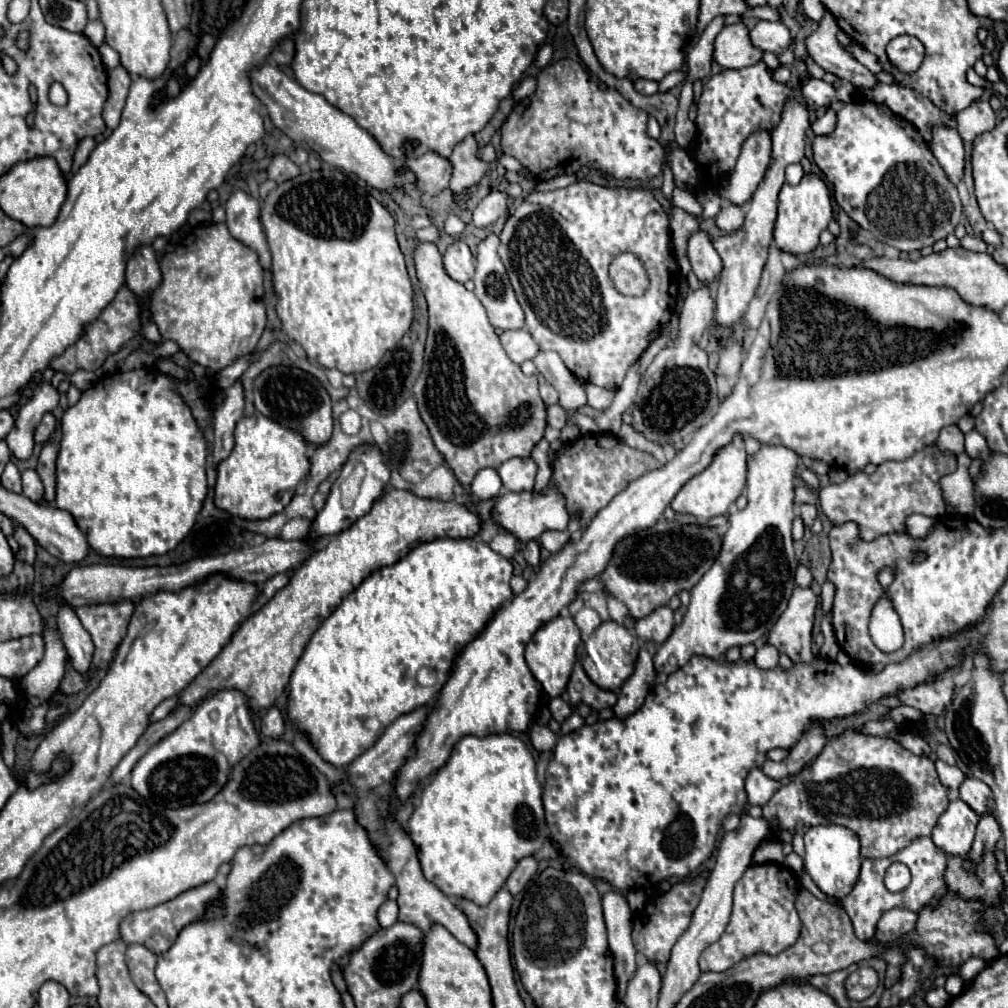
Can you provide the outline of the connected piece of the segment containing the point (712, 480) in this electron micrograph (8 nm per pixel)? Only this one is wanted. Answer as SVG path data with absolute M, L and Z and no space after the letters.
M734 436L734 440L714 456L712 464L704 472L700 472L698 476L694 476L690 482L686 482L682 486L682 490L674 496L670 506L678 514L692 514L696 518L706 520L706 518L712 518L712 516L726 514L728 506L734 504L734 500L744 490L744 486L746 486L744 440L742 440L742 436Z

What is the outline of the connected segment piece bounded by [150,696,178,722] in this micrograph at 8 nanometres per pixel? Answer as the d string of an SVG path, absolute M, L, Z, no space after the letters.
M172 696L172 698L168 698L168 700L164 700L154 712L152 712L152 722L156 722L156 720L162 720L164 716L168 716L174 708L176 708L176 704L178 704L178 696Z

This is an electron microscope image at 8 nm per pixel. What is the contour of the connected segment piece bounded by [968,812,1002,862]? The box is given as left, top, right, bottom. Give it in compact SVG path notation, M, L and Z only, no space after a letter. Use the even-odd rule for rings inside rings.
M986 812L980 816L980 822L978 822L978 828L976 828L976 838L974 838L974 846L970 850L970 858L974 862L978 862L982 858L982 852L984 850L994 850L998 840L1002 838L1002 830L996 822L996 816L992 812Z

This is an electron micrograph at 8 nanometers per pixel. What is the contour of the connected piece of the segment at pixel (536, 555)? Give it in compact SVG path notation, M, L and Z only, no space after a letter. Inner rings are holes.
M530 540L526 544L526 550L524 550L524 558L530 566L538 566L540 564L540 546L536 540Z

